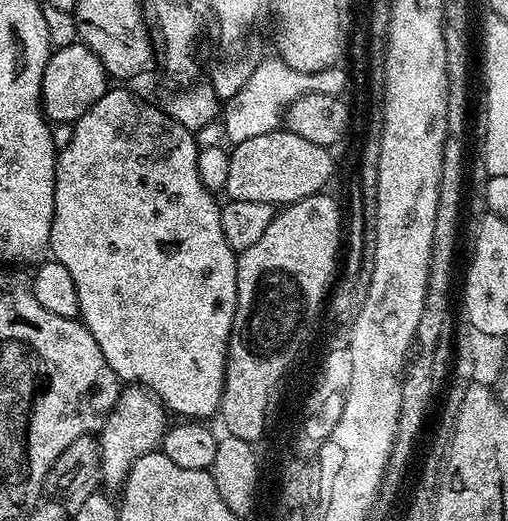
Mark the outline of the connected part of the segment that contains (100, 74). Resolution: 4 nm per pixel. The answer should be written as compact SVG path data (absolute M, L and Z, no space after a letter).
M83 43L64 45L55 50L46 63L46 71L42 75L42 91L40 92L40 107L49 122L76 122L102 95L110 88L108 72L102 67L98 55L90 51L90 47Z

